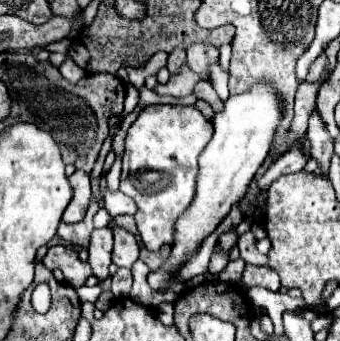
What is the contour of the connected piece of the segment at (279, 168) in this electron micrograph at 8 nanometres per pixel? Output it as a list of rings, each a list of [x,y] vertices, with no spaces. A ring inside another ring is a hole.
[[[292,149],[292,151],[286,151],[286,155],[282,155],[268,171],[266,175],[258,181],[258,185],[262,189],[268,189],[268,185],[278,179],[280,175],[286,175],[286,173],[296,173],[296,171],[302,171],[306,167],[308,159],[306,159],[306,153],[302,149]]]

